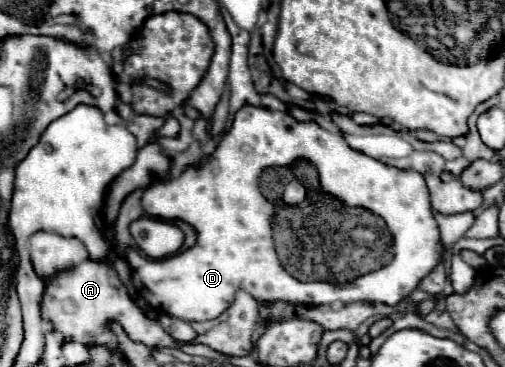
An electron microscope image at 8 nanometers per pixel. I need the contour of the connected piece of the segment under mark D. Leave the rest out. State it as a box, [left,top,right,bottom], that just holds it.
[126,107,442,321]

